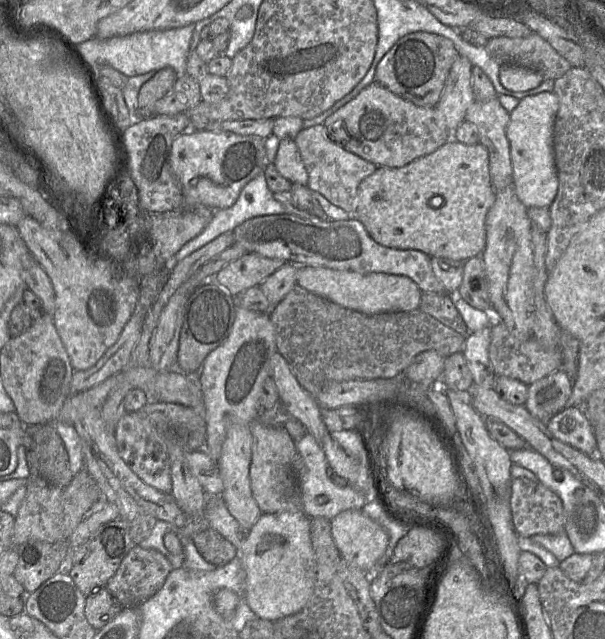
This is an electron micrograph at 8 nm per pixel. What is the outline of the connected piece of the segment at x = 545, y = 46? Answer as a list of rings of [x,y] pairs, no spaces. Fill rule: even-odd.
[[[536,33],[525,38],[492,38],[485,48],[500,66],[523,66],[540,73],[544,80],[555,81],[572,68],[565,58]]]

